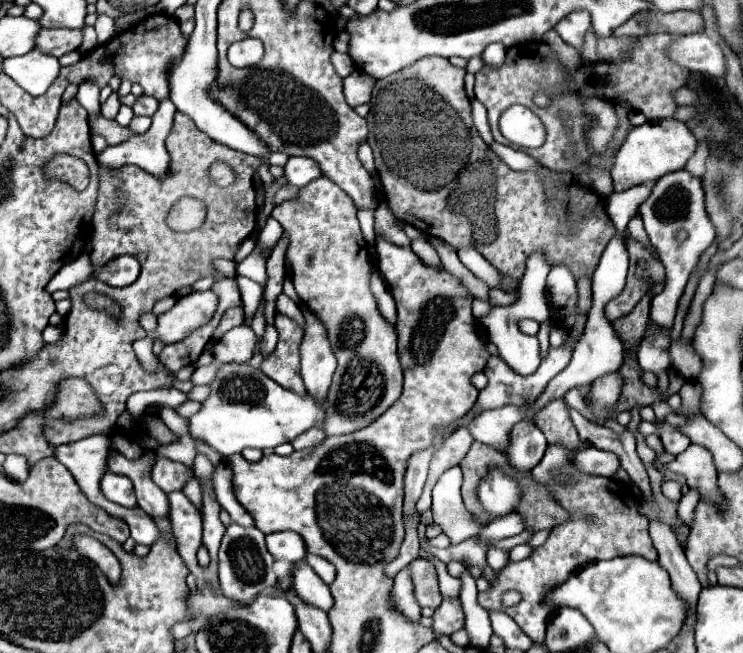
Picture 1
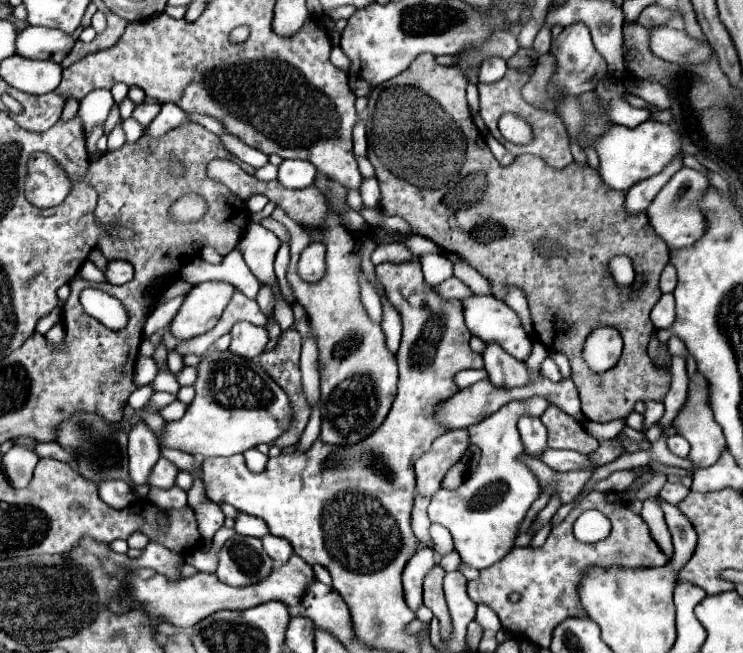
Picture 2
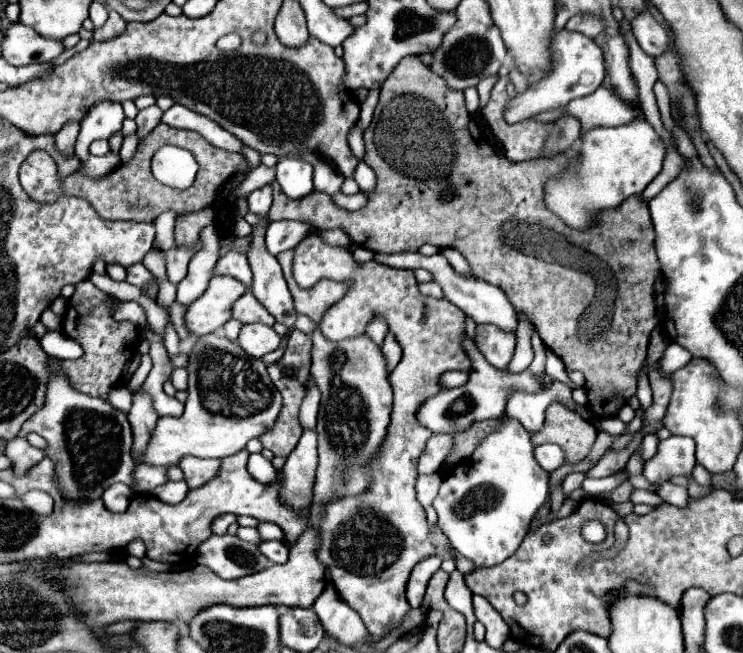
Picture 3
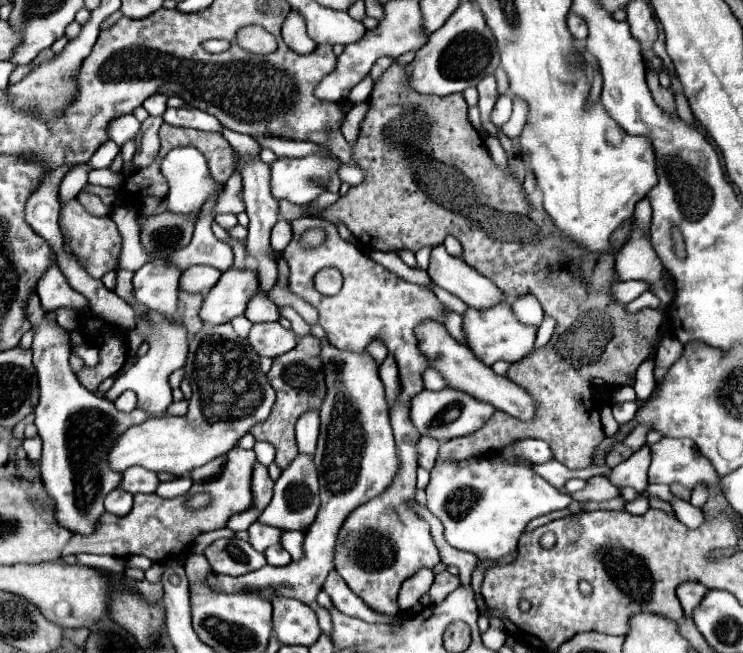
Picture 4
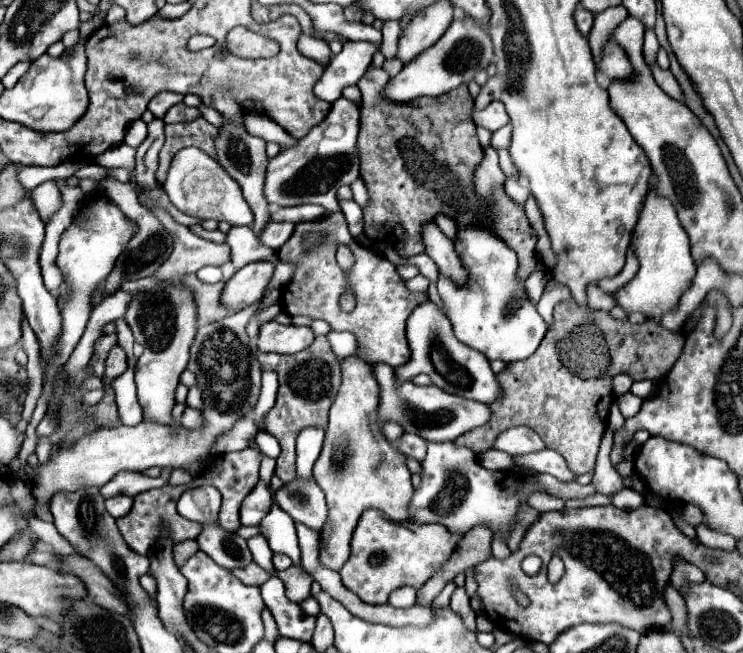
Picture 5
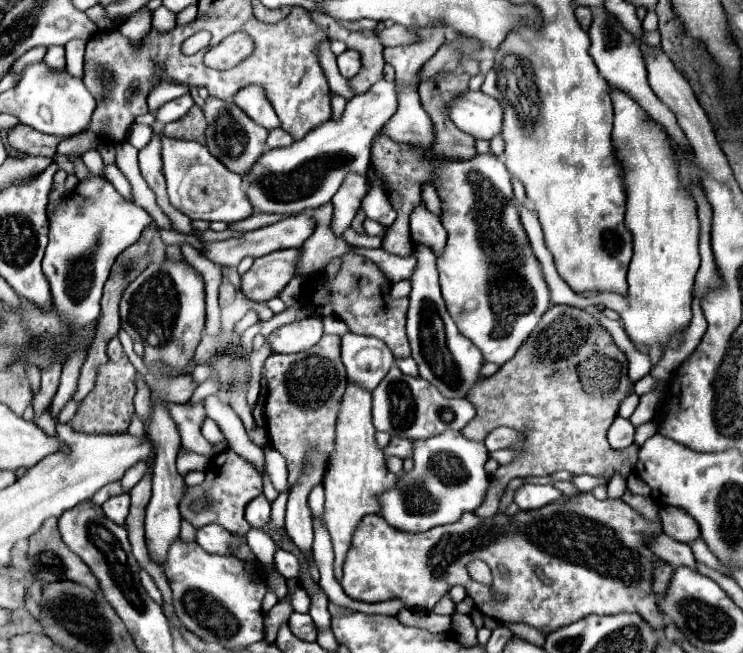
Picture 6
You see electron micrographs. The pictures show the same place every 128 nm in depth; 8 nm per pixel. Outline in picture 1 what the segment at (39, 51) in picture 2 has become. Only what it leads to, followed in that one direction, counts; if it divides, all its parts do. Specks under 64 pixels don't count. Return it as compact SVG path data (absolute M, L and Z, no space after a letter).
M60 28L60 30L40 30L40 36L36 38L36 46L42 52L48 52L50 56L60 58L66 52L78 50L82 44L82 30L68 30L68 28Z

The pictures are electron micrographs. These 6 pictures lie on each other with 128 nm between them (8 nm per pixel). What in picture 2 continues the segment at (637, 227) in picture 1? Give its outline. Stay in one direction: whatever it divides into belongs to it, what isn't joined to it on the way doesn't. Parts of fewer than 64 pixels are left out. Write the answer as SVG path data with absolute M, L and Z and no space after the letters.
M667 264L661 273L659 288L662 293L672 293L677 284L677 271L676 269Z

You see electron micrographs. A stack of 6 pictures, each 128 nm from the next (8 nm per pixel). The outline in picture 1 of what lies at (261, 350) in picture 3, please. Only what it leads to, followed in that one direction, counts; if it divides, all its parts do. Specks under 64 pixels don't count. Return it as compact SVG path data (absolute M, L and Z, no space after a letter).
M242 324L228 330L218 344L214 346L214 362L216 364L232 364L232 362L248 362L254 354L256 336L250 326Z

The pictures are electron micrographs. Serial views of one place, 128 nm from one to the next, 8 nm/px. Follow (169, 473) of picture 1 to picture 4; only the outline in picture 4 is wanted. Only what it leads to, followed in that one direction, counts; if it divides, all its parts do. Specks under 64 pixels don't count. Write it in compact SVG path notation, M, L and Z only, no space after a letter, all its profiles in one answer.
M136 466L136 468L128 468L124 472L124 478L122 478L120 486L130 494L138 494L138 492L148 494L148 492L156 492L158 484L160 484L160 480L154 472L148 472L146 468Z

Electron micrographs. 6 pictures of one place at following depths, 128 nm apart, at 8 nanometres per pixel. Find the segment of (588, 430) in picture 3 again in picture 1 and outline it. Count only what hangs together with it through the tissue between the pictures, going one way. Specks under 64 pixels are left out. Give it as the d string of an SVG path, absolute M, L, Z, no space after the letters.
M562 398L541 409L536 416L536 424L542 428L548 444L564 444L568 448L576 448L576 444L580 444L578 432L570 422L568 408Z

